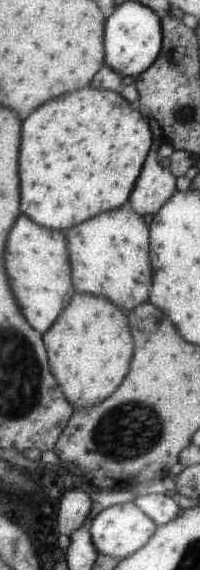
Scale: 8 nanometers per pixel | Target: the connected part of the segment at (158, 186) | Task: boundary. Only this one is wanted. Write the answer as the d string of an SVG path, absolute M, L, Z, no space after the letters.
M156 139L152 140L152 146L146 154L138 180L130 191L130 198L127 198L126 207L141 217L148 213L153 215L164 201L177 191L174 186L176 178L168 168L158 164L159 158L156 153L159 142Z

